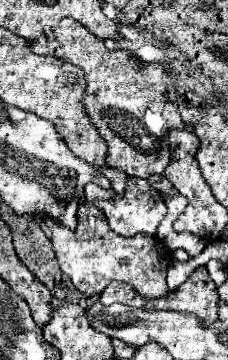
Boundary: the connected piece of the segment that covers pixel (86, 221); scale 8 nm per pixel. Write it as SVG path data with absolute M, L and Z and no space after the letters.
M80 202L78 210L78 228L72 232L66 226L56 226L56 222L48 222L46 226L52 232L52 246L58 258L62 272L74 282L74 286L92 296L100 294L112 280L126 282L134 288L142 298L160 298L168 294L166 286L166 268L170 262L170 254L166 246L158 238L148 238L148 234L136 234L132 238L124 238L110 230L104 212L96 210L88 202Z

